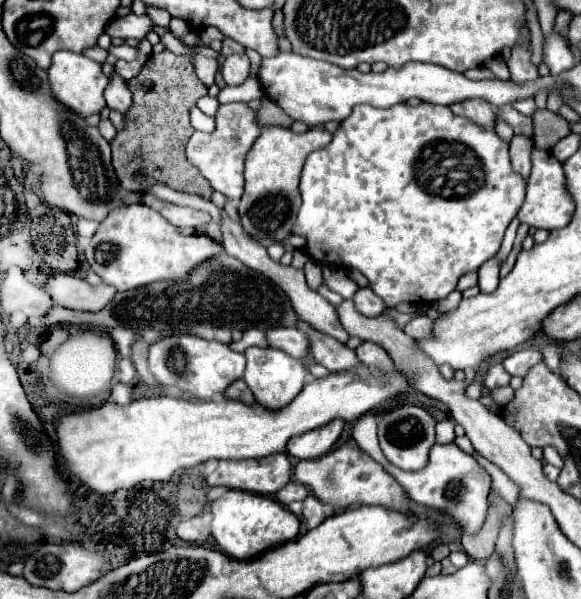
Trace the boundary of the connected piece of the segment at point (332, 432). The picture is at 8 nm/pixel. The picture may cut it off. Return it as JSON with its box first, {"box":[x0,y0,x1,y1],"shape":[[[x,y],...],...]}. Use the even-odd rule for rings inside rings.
{"box":[287,420,343,460],"shape":[[[333,420],[323,428],[317,428],[317,430],[301,434],[297,438],[291,438],[287,444],[287,452],[289,452],[289,456],[293,456],[297,460],[319,458],[331,450],[331,446],[337,442],[341,432],[343,432],[343,422]]]}

